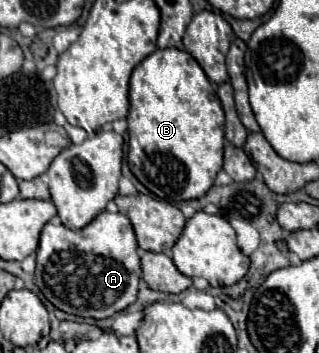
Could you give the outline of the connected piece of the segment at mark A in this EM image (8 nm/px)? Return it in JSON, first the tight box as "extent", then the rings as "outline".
{"extent":[36,211,142,319],"outline":[[[102,211],[92,223],[84,229],[68,229],[64,225],[48,223],[40,233],[40,247],[38,247],[38,261],[36,261],[36,285],[44,293],[44,297],[60,311],[72,313],[78,317],[92,317],[92,319],[106,319],[118,311],[124,311],[128,305],[136,301],[138,281],[142,277],[140,257],[138,257],[138,243],[132,229],[132,223],[122,213],[108,213]]]}

